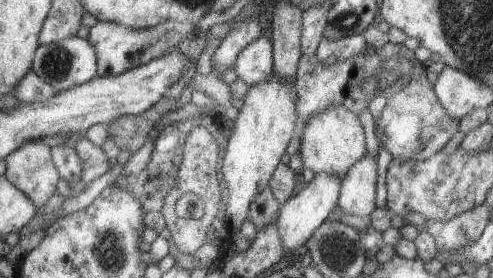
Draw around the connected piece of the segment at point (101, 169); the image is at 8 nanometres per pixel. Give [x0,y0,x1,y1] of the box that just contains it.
[75,137,109,184]

